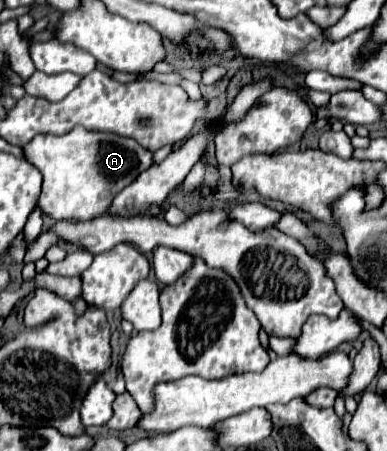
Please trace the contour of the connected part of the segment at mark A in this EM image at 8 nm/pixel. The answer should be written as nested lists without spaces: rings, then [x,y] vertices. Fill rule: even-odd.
[[[82,126],[62,136],[40,134],[24,146],[24,152],[44,178],[38,206],[54,220],[92,220],[104,216],[112,198],[154,164],[154,152],[144,150],[136,140],[84,130]]]

